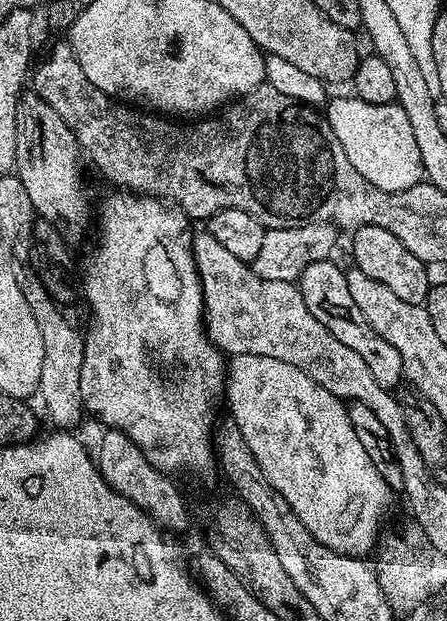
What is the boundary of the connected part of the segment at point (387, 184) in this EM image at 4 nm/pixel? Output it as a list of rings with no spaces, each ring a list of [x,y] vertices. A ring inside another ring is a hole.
[[[354,95],[348,97],[348,101],[343,97],[335,102],[332,100],[326,106],[325,116],[335,140],[345,147],[349,163],[353,163],[357,172],[381,191],[396,193],[420,184],[424,180],[421,151],[417,151],[417,138],[403,108],[397,103],[378,105],[360,101]]]

